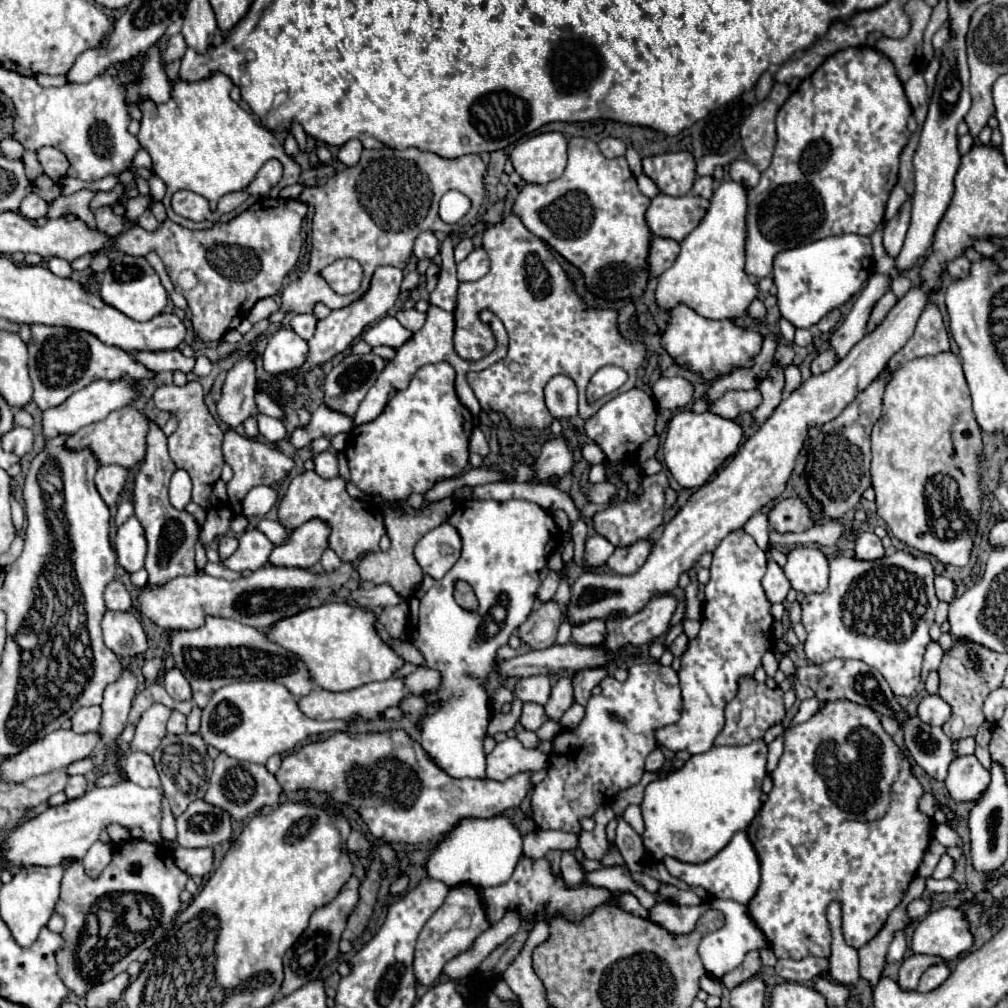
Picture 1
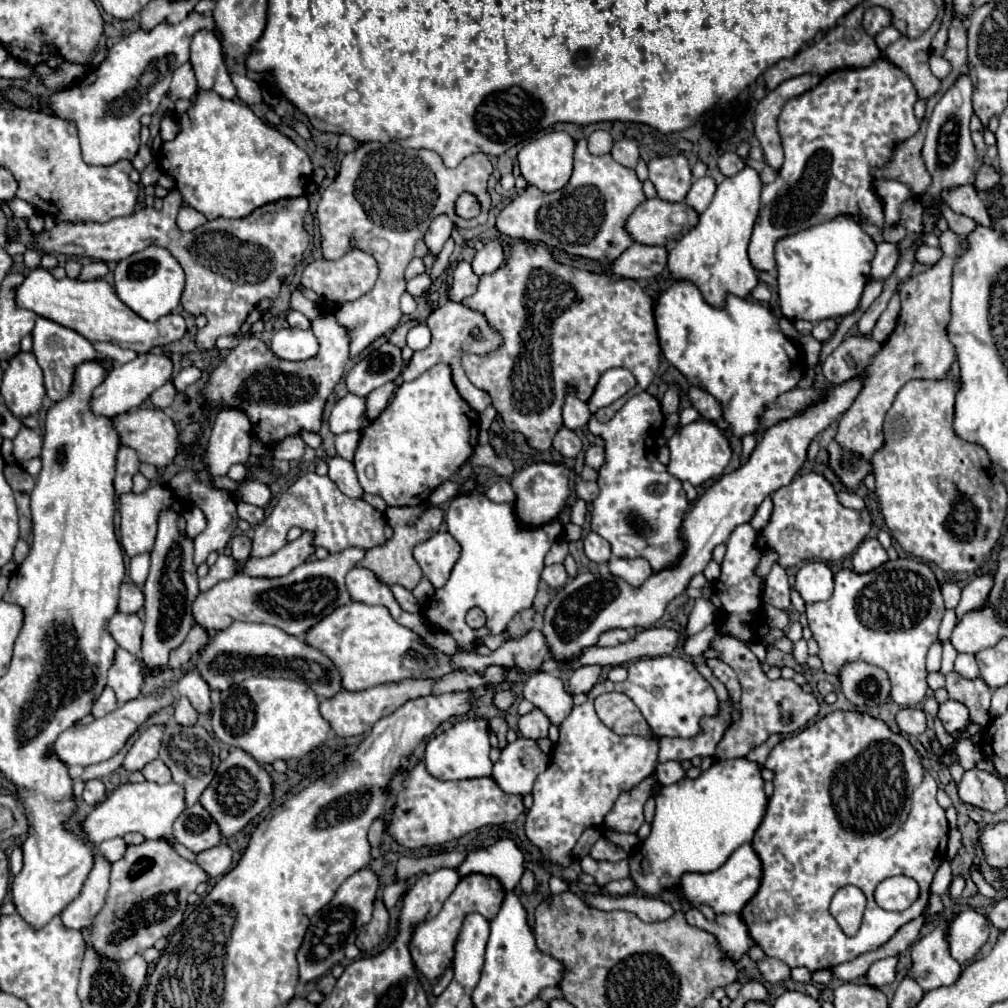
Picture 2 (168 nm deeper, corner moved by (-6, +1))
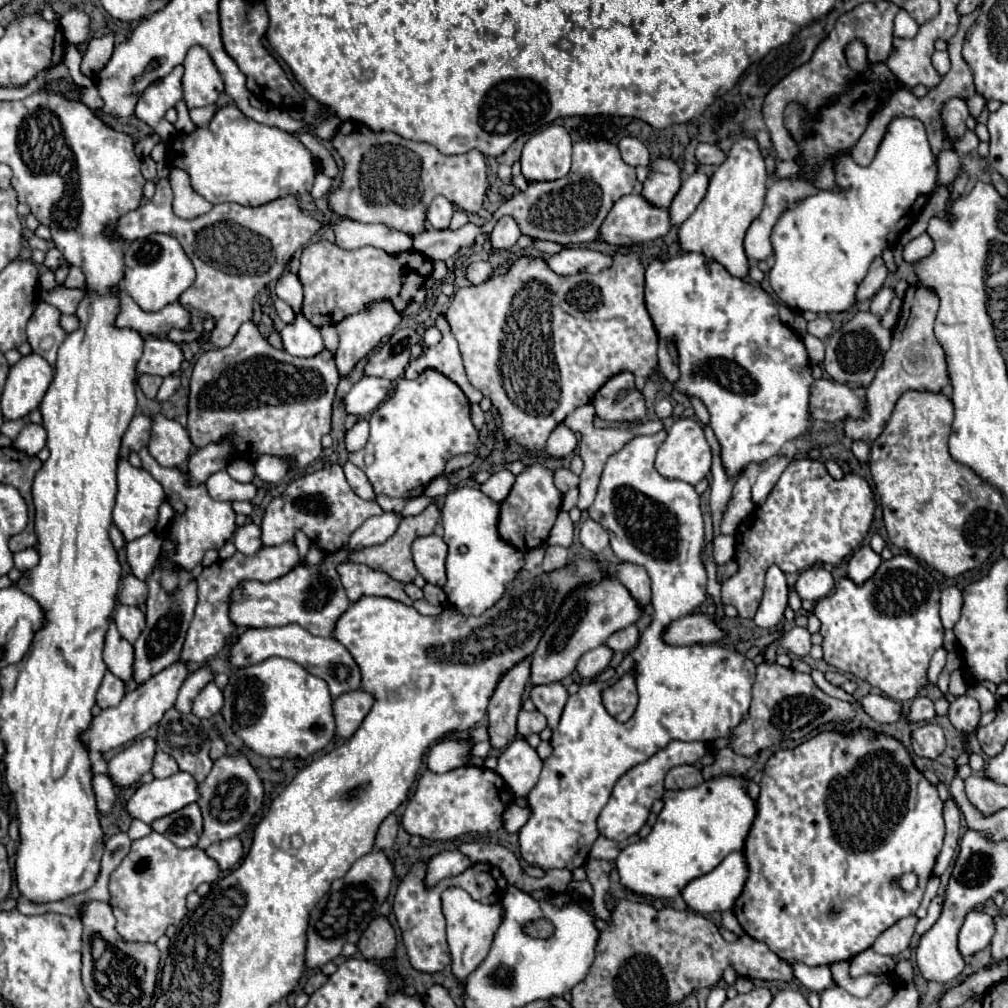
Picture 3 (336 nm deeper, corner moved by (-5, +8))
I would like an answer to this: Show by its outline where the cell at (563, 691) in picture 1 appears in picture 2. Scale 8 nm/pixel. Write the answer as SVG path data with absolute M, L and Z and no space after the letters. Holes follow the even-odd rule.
M582 666L582 668L574 670L574 674L568 680L568 692L572 696L580 694L580 692L588 692L598 682L600 672L602 672L600 666Z

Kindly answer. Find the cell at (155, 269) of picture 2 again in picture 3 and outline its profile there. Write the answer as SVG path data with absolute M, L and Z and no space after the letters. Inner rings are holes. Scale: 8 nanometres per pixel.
M153 233L145 239L135 239L125 247L125 279L121 289L133 297L143 311L159 311L175 303L179 295L195 281L195 267L179 241L165 233Z

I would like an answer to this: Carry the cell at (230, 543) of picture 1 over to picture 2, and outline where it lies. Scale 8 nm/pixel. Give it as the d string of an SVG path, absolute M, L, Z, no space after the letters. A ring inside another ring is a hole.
M236 534L230 540L230 550L232 550L232 556L236 560L246 560L250 556L250 548L252 548L252 540L244 534Z

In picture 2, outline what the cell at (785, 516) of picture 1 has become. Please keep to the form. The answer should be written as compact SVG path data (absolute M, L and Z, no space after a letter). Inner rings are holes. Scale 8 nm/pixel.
M802 474L794 478L788 486L776 490L772 494L774 512L768 526L758 534L758 546L762 550L774 548L780 556L778 564L784 568L796 566L802 560L840 560L852 554L858 544L870 532L870 516L868 512L856 512L844 508L830 482L826 482L820 474Z

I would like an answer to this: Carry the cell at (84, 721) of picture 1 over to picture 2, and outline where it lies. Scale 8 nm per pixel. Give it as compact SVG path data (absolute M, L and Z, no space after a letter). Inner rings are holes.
M106 686L106 688L104 688L104 692L102 692L102 696L94 702L92 716L94 716L94 718L102 718L102 716L110 714L110 712L112 712L112 710L116 710L116 708L118 708L116 696L114 696L114 692Z

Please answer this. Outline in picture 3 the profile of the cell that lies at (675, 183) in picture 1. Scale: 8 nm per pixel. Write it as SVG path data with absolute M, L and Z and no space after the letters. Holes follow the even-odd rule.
M657 159L651 165L649 177L643 183L643 199L653 207L667 209L681 187L681 173L679 167L671 159Z

